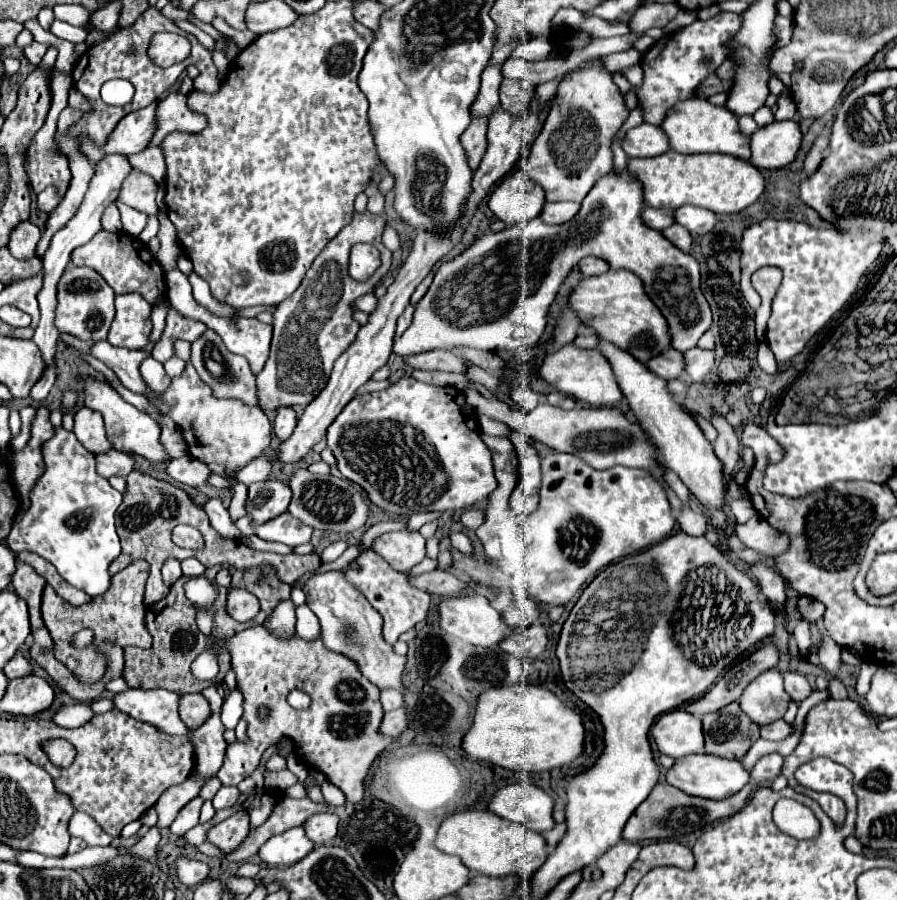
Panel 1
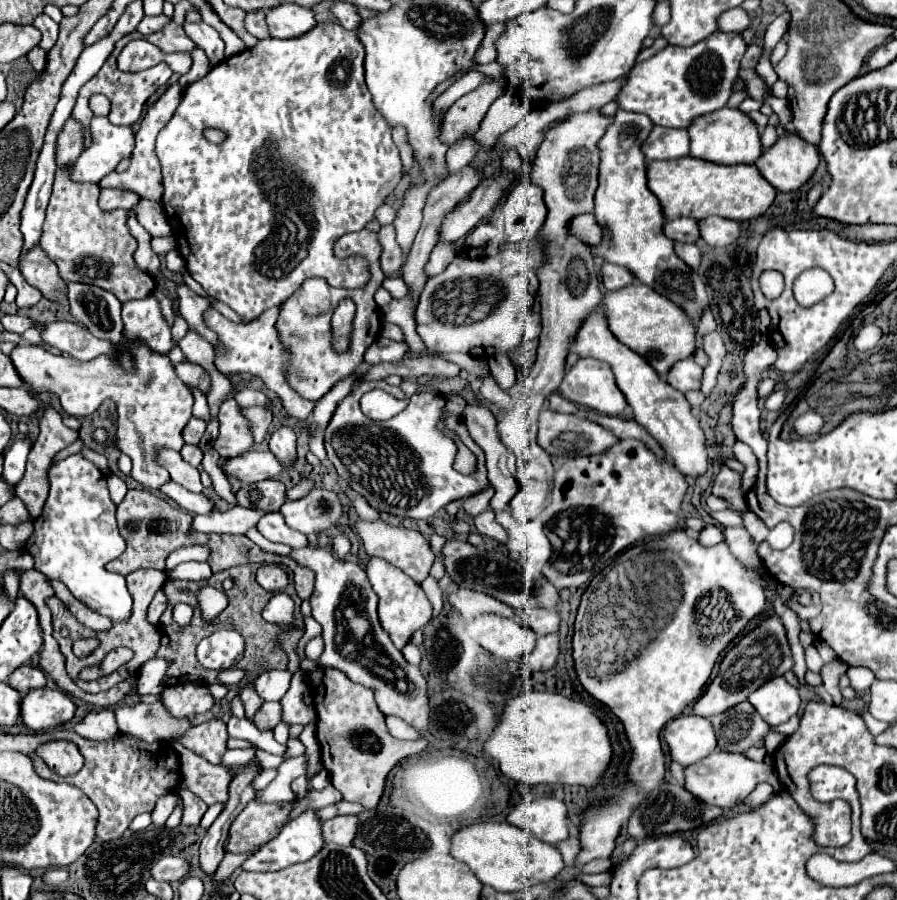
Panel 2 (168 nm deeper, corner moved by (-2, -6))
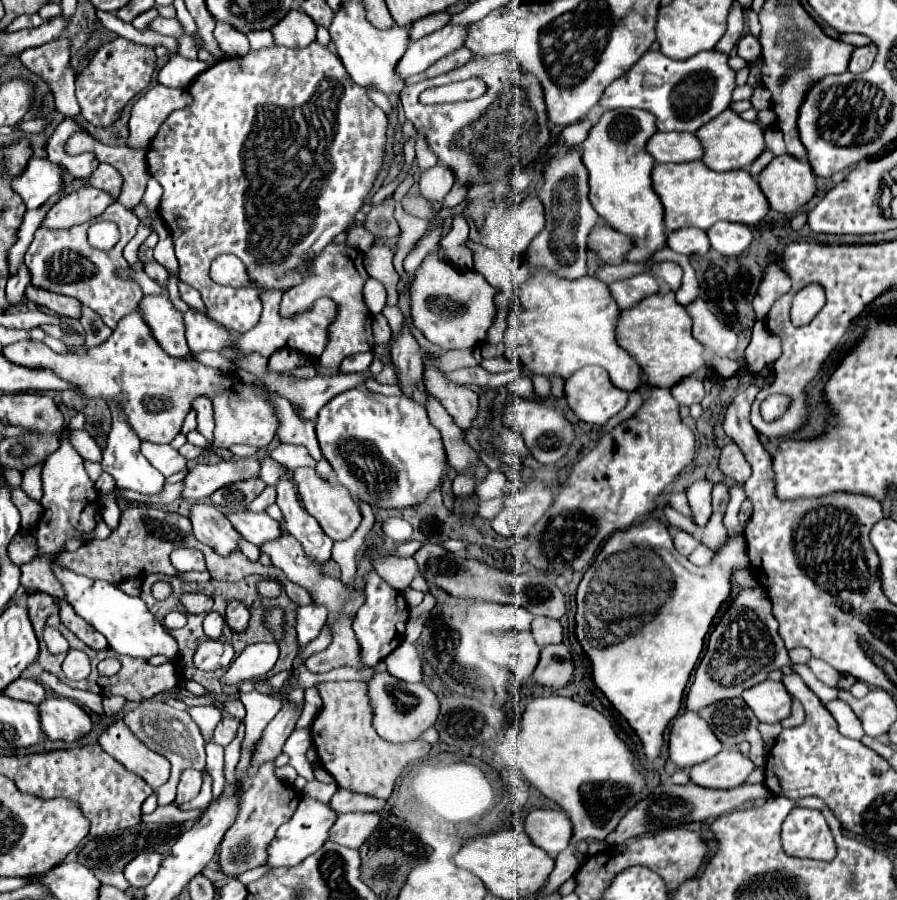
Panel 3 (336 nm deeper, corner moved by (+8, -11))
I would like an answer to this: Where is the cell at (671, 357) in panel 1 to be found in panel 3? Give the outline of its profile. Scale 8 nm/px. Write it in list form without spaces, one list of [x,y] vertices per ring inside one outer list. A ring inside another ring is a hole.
[[[695,375],[683,379],[681,383],[677,383],[675,387],[671,387],[671,393],[675,397],[675,401],[679,405],[693,405],[693,403],[701,403],[705,397],[705,387],[703,381],[699,381]]]

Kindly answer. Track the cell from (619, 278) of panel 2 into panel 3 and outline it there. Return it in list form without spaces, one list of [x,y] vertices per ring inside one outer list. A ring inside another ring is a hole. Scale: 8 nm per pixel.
[[[635,275],[631,279],[625,281],[617,281],[609,285],[613,297],[617,299],[621,309],[631,309],[633,305],[637,305],[641,299],[655,295],[661,291],[661,285],[657,283],[657,279],[653,275]]]

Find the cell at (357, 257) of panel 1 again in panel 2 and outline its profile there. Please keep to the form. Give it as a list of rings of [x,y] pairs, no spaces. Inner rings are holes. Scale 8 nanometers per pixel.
[[[319,22],[311,32],[297,38],[265,38],[255,48],[249,48],[237,56],[223,60],[215,66],[205,78],[197,80],[183,92],[183,100],[167,122],[167,126],[157,136],[157,156],[161,162],[163,174],[163,208],[167,220],[175,232],[177,250],[187,262],[189,274],[203,286],[209,296],[215,296],[219,302],[233,308],[247,322],[259,318],[265,310],[273,306],[281,306],[289,300],[307,278],[327,278],[335,288],[363,288],[369,282],[369,266],[365,258],[351,256],[337,260],[333,256],[333,244],[347,232],[359,232],[373,218],[373,212],[385,202],[389,192],[401,180],[401,158],[399,150],[391,140],[391,128],[383,120],[383,116],[373,108],[371,94],[365,86],[363,78],[363,44],[357,40],[357,32],[341,28],[337,22]],[[205,128],[219,128],[227,134],[221,144],[211,144],[205,140]]]

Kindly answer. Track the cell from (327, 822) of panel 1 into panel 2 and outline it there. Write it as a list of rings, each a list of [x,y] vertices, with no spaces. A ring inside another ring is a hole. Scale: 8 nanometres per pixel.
[[[335,816],[321,826],[323,840],[327,844],[349,846],[357,830],[357,816]]]

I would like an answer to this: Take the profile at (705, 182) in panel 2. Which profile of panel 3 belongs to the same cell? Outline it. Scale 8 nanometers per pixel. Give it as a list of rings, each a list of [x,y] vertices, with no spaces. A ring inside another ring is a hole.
[[[703,161],[655,165],[653,189],[665,207],[667,231],[677,231],[683,227],[699,227],[707,231],[717,221],[735,221],[755,227],[769,213],[769,203],[759,183],[749,175],[749,171],[743,169],[717,173]]]

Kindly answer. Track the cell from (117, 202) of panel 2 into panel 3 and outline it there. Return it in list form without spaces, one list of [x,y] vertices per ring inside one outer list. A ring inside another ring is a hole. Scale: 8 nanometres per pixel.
[[[81,187],[67,197],[63,197],[57,205],[53,205],[45,219],[41,221],[41,227],[45,229],[67,229],[73,225],[81,225],[85,221],[91,221],[99,217],[109,205],[113,203],[113,197],[101,189],[95,187]]]

